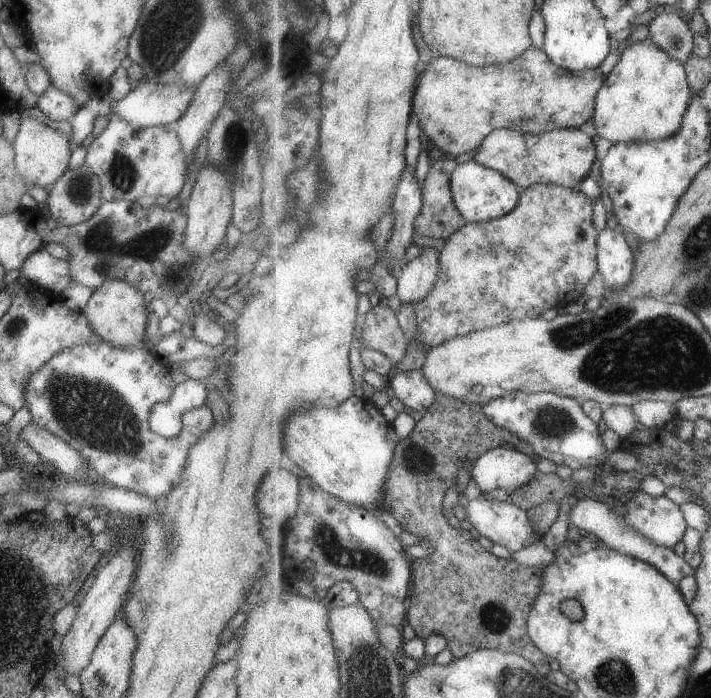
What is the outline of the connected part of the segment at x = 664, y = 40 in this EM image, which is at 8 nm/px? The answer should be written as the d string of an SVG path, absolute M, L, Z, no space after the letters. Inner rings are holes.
M662 13L649 25L650 38L666 48L672 56L682 60L684 64L690 60L694 52L694 32L690 23L678 13Z

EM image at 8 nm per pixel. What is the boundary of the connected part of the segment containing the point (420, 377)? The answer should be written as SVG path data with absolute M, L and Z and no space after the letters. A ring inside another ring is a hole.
M400 369L400 373L396 374L388 388L404 402L410 411L425 410L427 412L437 398L435 386L430 383L422 369L412 371Z

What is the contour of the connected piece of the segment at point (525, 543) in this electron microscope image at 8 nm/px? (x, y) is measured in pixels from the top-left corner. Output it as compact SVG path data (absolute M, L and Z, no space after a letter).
M486 493L477 500L469 502L467 518L483 537L491 539L496 545L507 547L513 553L525 550L543 538L535 532L534 521L531 520L530 512L522 509L512 500L498 501L490 499Z

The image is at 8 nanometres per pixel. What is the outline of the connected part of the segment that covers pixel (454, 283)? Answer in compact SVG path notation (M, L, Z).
M540 183L523 191L519 206L510 214L488 222L468 223L464 228L461 228L446 241L446 245L441 251L440 278L438 278L432 294L426 300L422 300L420 304L416 304L420 330L422 330L420 338L423 338L423 341L432 348L436 348L456 339L456 337L472 334L476 330L494 328L504 322L508 324L512 320L516 322L516 320L540 318L547 310L560 306L578 306L583 300L584 288L599 272L599 236L601 232L598 232L598 228L594 224L594 202L595 200L582 190L564 185Z

